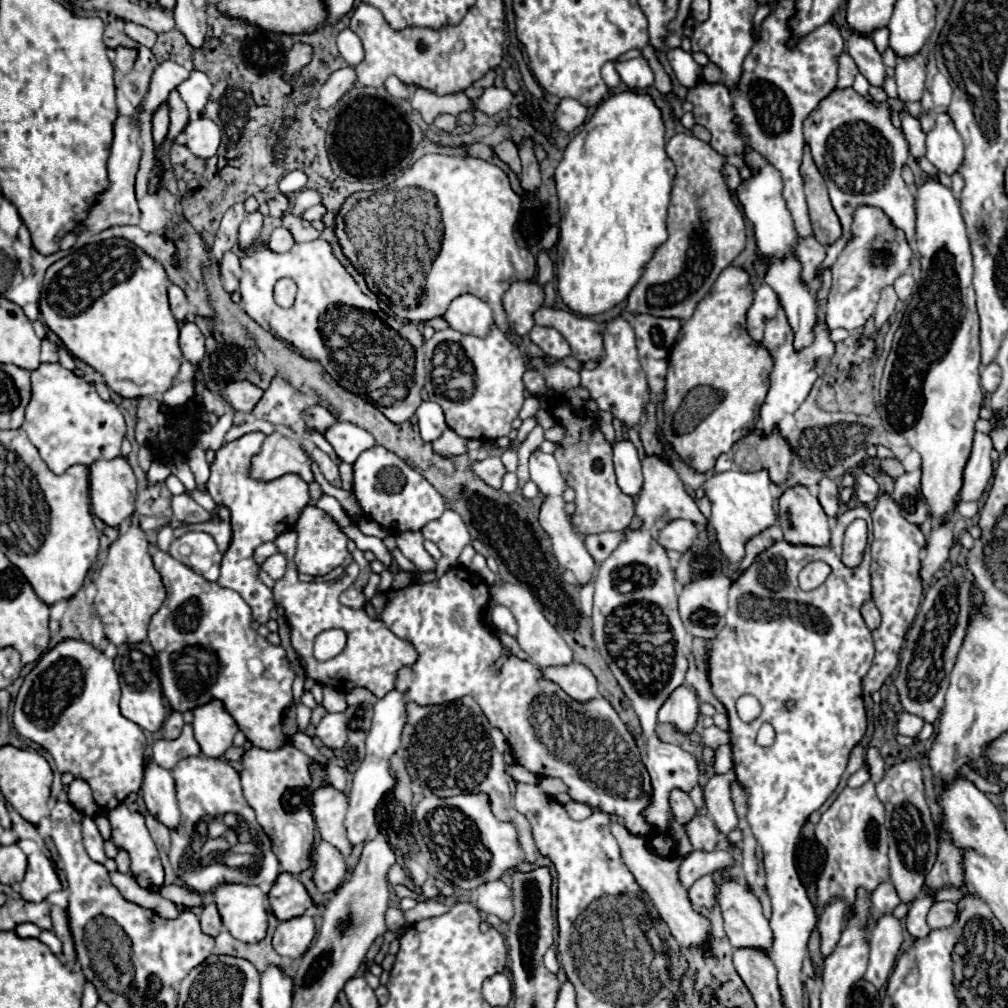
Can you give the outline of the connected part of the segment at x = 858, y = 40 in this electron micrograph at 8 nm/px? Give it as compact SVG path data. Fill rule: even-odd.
M853 34L853 38L849 38L849 42L847 42L847 52L855 60L859 72L869 80L869 84L883 88L885 66L883 66L881 54L877 52L873 40Z

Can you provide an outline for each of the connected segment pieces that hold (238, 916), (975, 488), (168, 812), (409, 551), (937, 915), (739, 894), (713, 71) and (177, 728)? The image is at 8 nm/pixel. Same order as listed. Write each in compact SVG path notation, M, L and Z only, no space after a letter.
M219 884L213 890L223 926L241 942L259 942L267 932L265 894L259 886Z
M975 434L973 450L969 454L969 460L963 468L963 486L959 492L959 502L965 502L969 498L981 498L985 492L985 486L993 474L989 452L993 450L989 434Z
M147 762L145 776L143 776L143 786L141 786L139 794L145 800L145 806L147 806L151 816L155 816L169 830L179 826L175 782L171 780L169 770L159 768L155 762Z
M401 532L397 536L397 546L421 572L435 570L437 560L423 548L423 534L421 532Z
M935 902L927 914L929 928L947 928L957 916L955 902Z
M723 880L719 886L719 904L723 910L723 918L725 918L725 932L731 944L735 948L757 948L769 954L773 932L769 928L767 918L763 916L759 898L747 886L737 884L735 880Z
M707 64L705 68L702 69L702 78L707 84L717 84L721 80L721 70L715 66L715 64Z
M171 712L169 714L169 718L165 720L165 724L163 724L163 734L165 734L165 738L167 740L175 740L175 738L179 738L179 734L181 734L181 730L183 730L183 714L181 712Z

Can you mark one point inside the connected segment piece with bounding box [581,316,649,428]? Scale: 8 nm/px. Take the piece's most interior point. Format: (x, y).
(618, 385)

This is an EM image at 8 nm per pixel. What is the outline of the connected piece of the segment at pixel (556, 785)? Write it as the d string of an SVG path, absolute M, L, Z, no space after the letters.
M541 778L541 788L551 796L567 792L567 786L559 778Z

